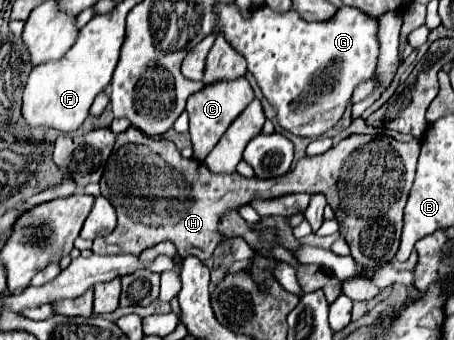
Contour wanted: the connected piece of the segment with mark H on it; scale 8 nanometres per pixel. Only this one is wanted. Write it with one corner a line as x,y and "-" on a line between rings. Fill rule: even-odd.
128,127
120,135
116,135
116,143
112,149
112,155
106,163
106,171
100,181
102,195
108,197
108,201
114,205
118,215
116,229
106,235
94,239
92,251
98,255
140,255
144,249
162,243
172,241
180,253
180,257
196,255
200,261
206,261
212,257
220,233
216,229
216,221
228,211
238,209
244,203
250,203
252,197
280,197
288,193
322,193
328,199
328,205
334,209
336,219
340,223
340,233
346,237
352,257
358,265
376,269
378,265
392,261
398,243
400,243
400,231
402,231
402,211
406,205
406,197
412,189
414,173
416,173
416,161
420,153
420,141
414,139
410,143
400,143
392,137
372,137
372,135
350,135
342,139
336,147
328,149
322,155
316,157
302,157
292,171
288,171
282,177
274,179
246,179
238,173
232,175
214,175
210,169
206,169
204,163
196,159
184,159
176,145
166,139
158,137
146,137
140,129
-
152,199
164,199
166,205
152,205

